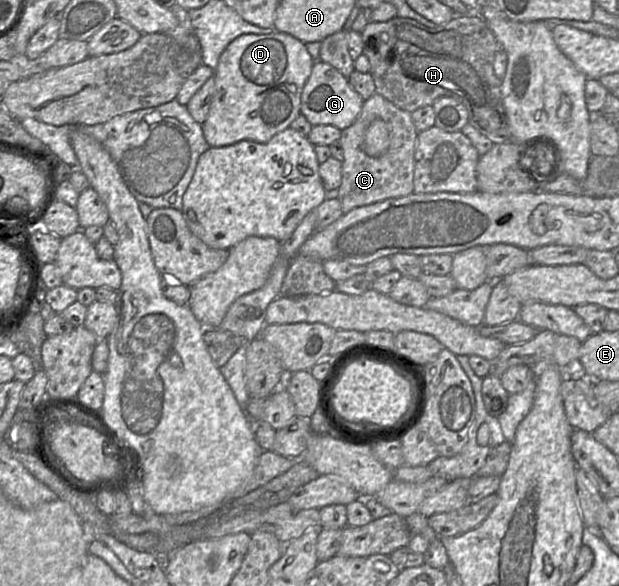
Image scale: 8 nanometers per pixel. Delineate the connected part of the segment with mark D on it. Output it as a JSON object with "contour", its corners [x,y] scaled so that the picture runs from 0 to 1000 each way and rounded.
{"contour":[[[464,56],[391,58],[368,75],[346,119],[346,164],[334,203],[326,212],[339,251],[360,251],[391,239],[426,244],[468,217],[486,195],[486,160],[507,102],[494,77]]]}

